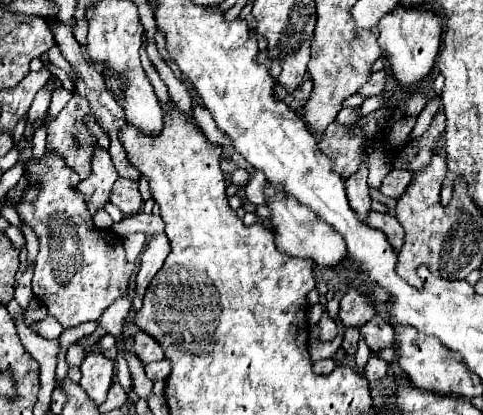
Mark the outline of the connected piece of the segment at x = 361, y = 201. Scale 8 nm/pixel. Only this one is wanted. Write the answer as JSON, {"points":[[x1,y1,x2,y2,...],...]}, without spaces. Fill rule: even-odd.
{"points":[[361,165,361,169,345,181,345,189,347,189,349,205,353,207,353,211,357,211,357,217,361,219,361,223,367,223,365,215,369,215,371,211,371,195,369,195,365,165]]}

